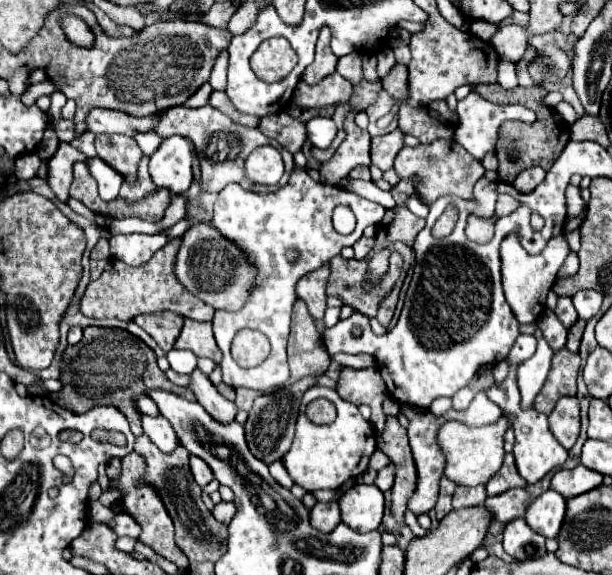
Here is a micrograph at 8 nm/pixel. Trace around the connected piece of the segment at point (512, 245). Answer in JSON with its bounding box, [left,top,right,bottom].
[500,234,570,324]

